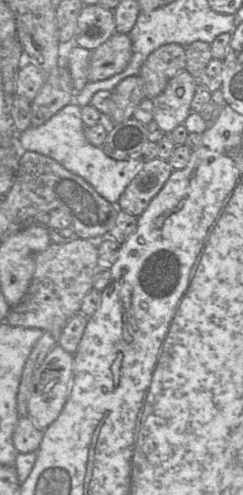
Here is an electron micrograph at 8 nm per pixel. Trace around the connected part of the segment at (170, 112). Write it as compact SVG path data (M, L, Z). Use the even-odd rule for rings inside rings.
M183 70L153 99L154 121L165 133L171 133L176 127L184 124L191 113L191 102L198 84L199 80Z

